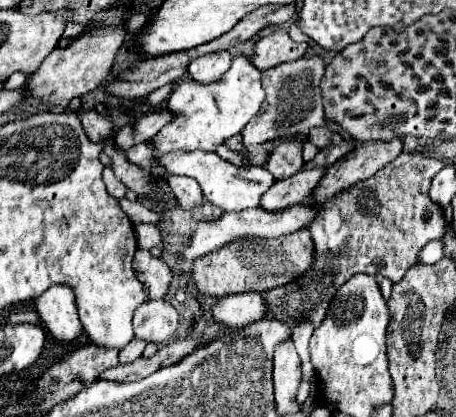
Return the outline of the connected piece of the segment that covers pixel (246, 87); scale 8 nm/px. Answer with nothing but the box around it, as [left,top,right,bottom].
[126,58,266,180]

